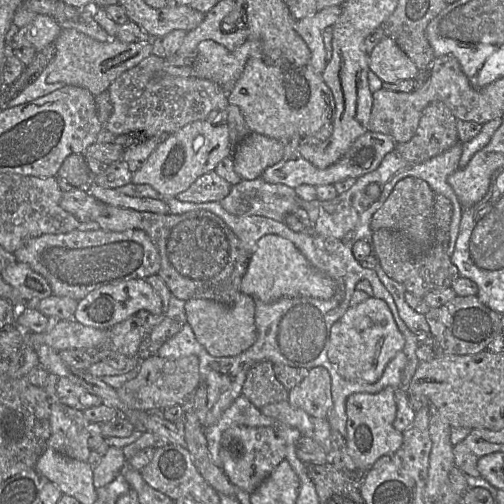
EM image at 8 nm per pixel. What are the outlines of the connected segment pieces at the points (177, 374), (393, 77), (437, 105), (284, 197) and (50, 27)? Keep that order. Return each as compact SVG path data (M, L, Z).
M152 354L142 359L136 378L116 389L120 400L130 409L148 411L164 409L173 405L183 405L186 397L195 392L200 383L199 359L190 355L178 359L168 359Z
M387 35L369 54L369 68L385 83L415 79L419 72L414 62Z
M433 102L424 109L412 139L397 144L395 151L407 161L423 163L459 142L457 121L443 102Z
M261 178L242 180L240 183L233 185L228 196L219 203L225 211L235 216L256 215L284 223L284 218L287 215L294 214L305 227L311 226L311 222L316 220L319 214L326 214L325 210L329 210L327 208L329 203L326 203L326 201L317 199L313 201L303 200L296 194L293 188L284 184L271 184Z
M37 14L28 25L19 28L7 45L7 49L14 50L21 47L33 47L40 51L44 47L55 44L61 34L60 24L48 15Z

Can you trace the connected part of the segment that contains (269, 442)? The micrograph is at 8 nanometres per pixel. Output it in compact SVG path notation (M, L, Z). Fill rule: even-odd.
M232 425L222 434L219 455L229 481L251 494L285 459L286 443L271 427Z

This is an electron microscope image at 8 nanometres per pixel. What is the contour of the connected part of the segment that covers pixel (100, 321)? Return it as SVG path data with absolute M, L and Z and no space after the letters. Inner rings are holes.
M132 279L93 290L78 302L73 318L84 326L109 329L135 316L141 310L160 315L162 314L162 300L146 279Z

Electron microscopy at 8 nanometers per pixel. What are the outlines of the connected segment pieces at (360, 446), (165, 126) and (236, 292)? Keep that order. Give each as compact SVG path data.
M387 386L377 393L353 393L346 400L346 443L359 471L367 472L380 457L395 452L403 443L403 433L393 425L397 412L395 389Z
M151 54L135 67L123 72L110 84L107 90L113 112L104 128L116 136L138 131L151 138L162 133L172 134L189 123L205 120L213 110L227 110L232 149L252 133L241 110L229 104L229 90L206 79L159 75L164 62L165 59Z
M105 205L95 222L105 231L144 231L160 254L161 266L157 275L165 282L172 295L180 300L187 302L193 299L208 299L232 306L241 294L241 282L248 269L250 254L225 222L207 210L192 210L180 215L162 215Z

